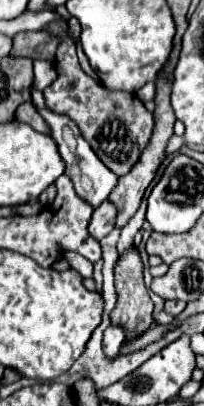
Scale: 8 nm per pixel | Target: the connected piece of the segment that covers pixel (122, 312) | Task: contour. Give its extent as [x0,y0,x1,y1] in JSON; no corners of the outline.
[110,247,152,335]

